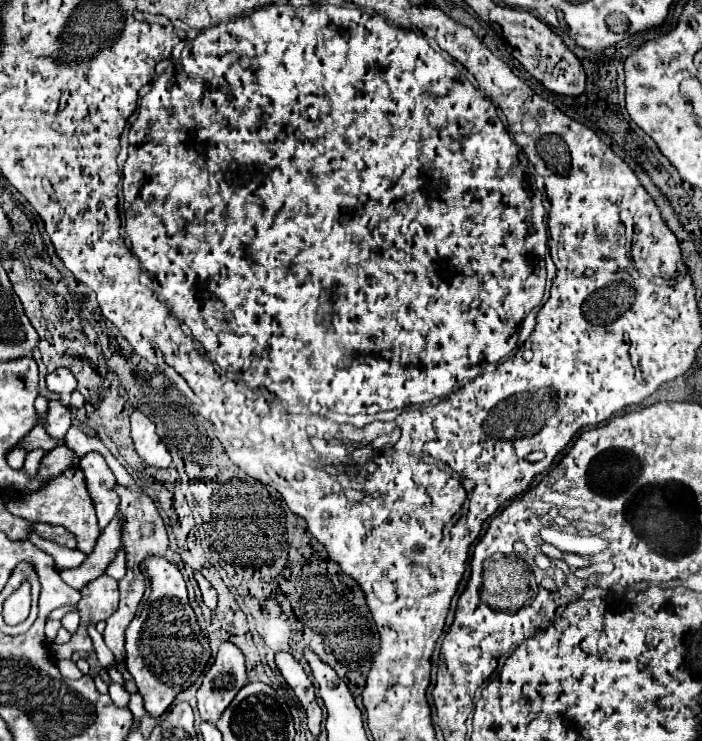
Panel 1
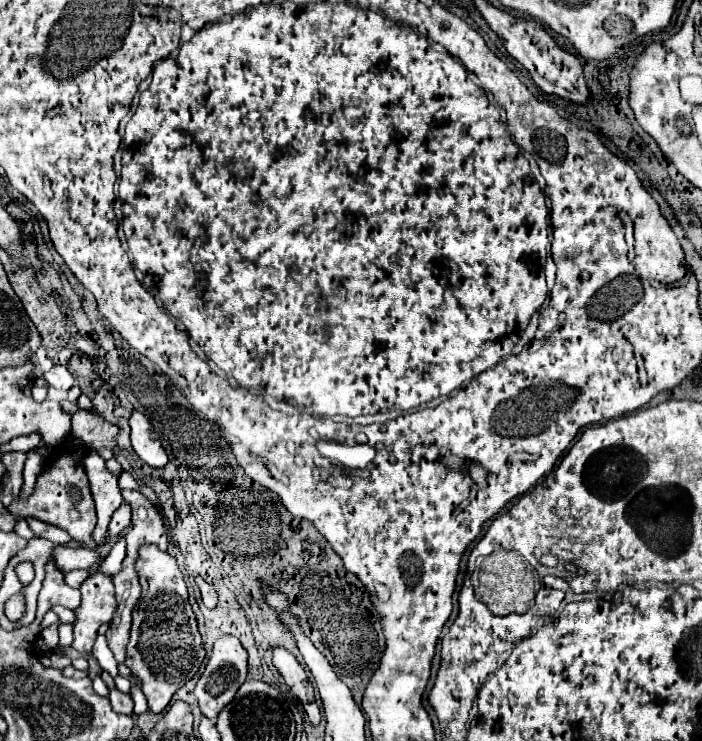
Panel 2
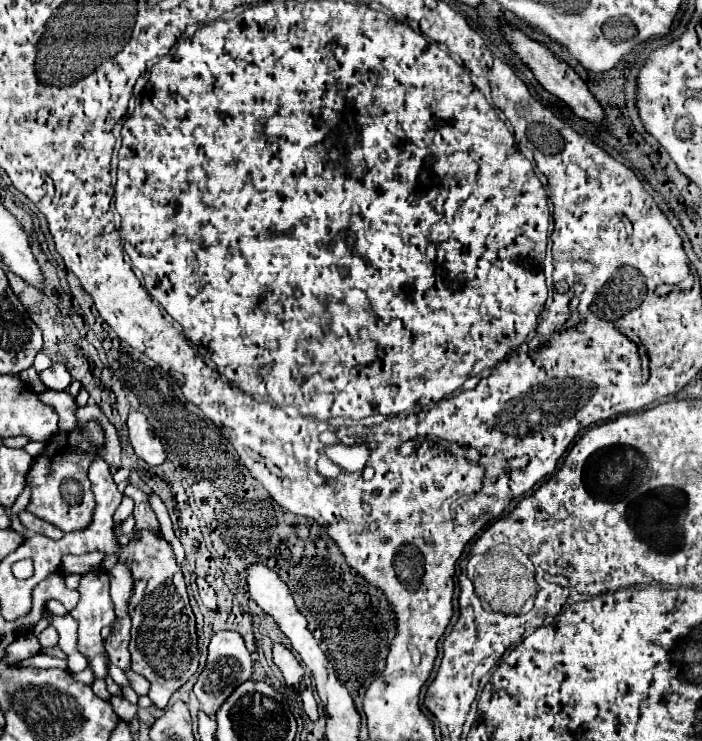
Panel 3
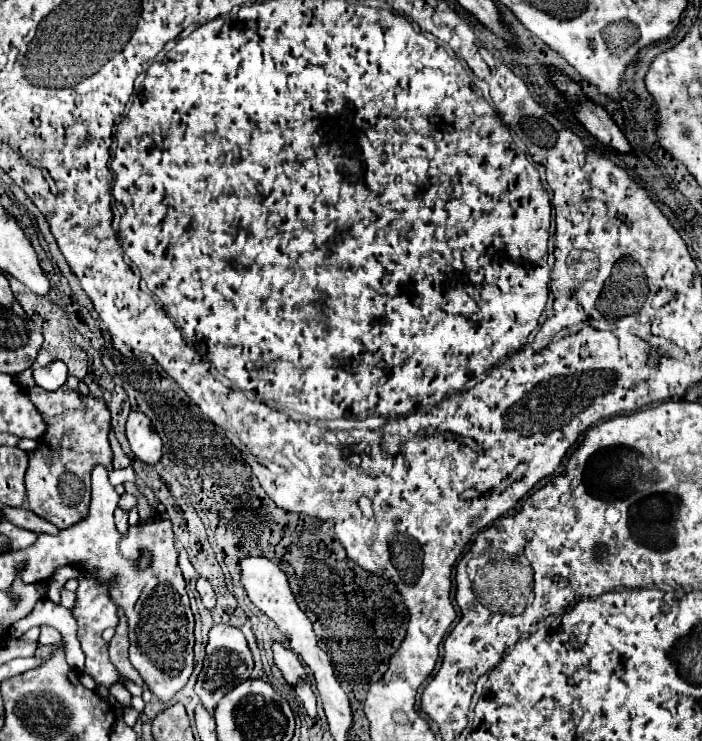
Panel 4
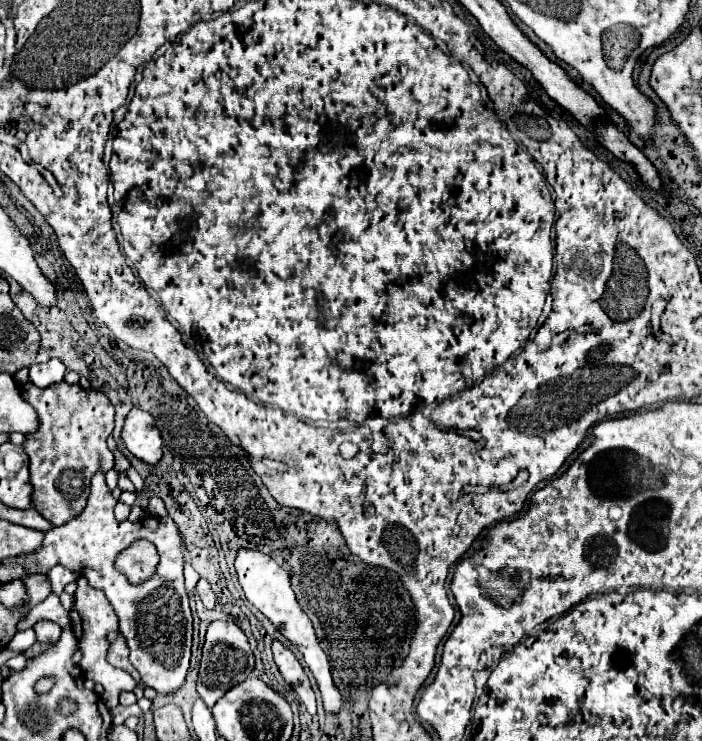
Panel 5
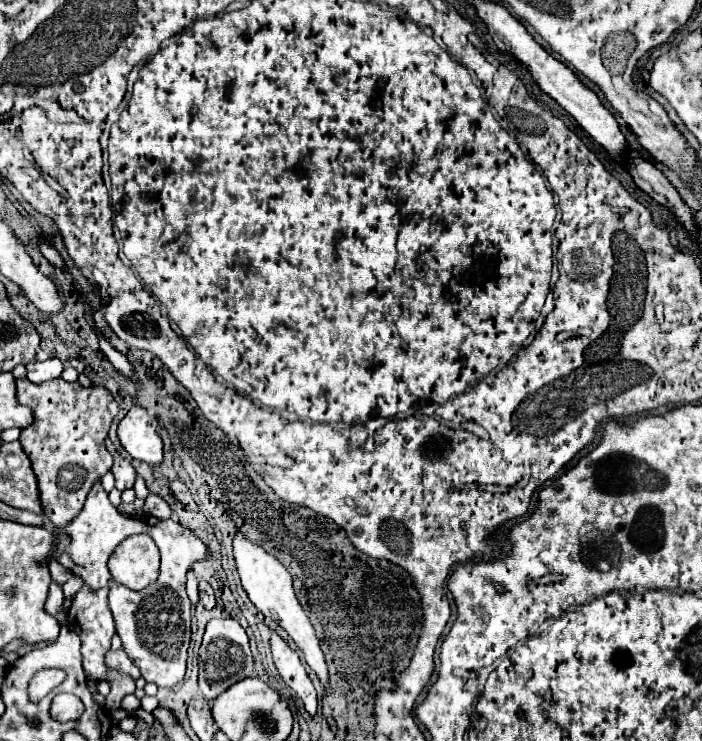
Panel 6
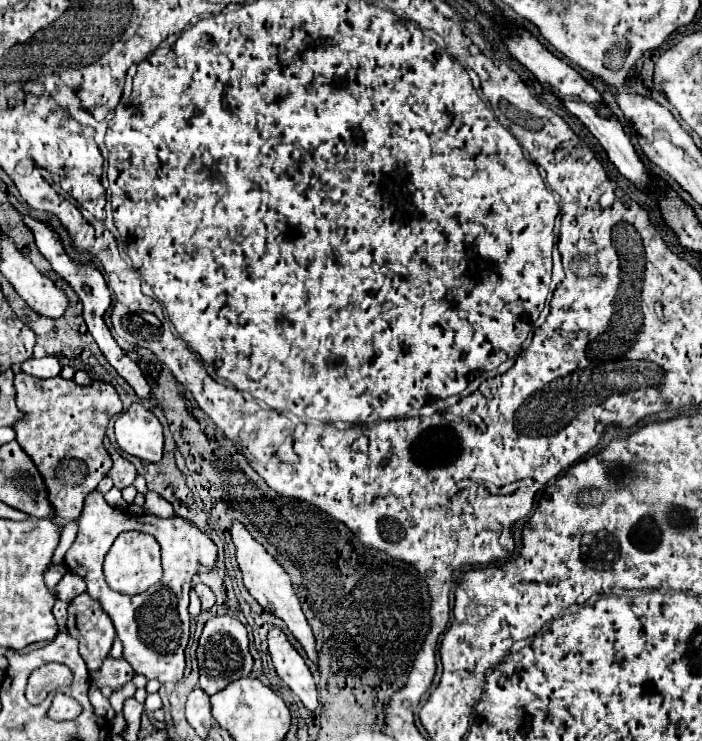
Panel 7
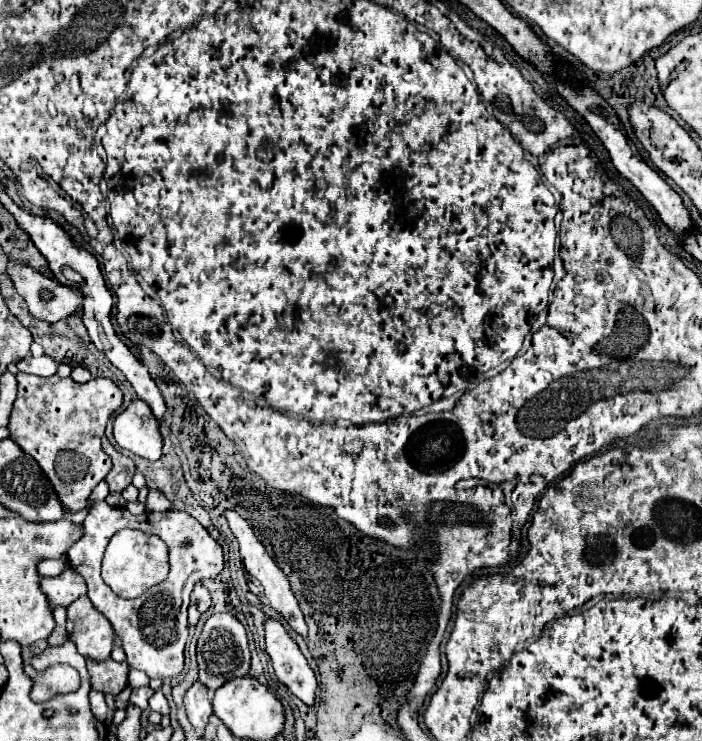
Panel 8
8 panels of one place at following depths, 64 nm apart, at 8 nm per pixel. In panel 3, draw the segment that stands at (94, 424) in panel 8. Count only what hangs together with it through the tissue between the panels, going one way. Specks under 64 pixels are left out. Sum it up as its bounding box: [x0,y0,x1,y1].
[24,390,104,532]

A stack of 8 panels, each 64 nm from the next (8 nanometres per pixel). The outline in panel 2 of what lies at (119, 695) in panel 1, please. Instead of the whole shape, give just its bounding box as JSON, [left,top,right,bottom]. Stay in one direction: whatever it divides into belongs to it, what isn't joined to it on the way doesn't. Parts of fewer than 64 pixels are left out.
[110,688,132,714]

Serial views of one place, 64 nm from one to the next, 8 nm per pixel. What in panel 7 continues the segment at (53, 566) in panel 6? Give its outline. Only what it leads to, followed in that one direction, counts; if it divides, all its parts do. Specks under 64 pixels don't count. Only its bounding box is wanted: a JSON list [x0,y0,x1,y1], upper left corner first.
[51,519,78,564]

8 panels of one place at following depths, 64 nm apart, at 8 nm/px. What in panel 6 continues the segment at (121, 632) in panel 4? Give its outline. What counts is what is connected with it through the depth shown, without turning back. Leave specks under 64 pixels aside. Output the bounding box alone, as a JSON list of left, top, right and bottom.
[106,648,140,678]

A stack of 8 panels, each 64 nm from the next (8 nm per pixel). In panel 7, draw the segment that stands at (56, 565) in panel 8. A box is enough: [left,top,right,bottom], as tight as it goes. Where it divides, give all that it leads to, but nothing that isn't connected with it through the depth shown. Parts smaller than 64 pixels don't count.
[46,564,66,596]

